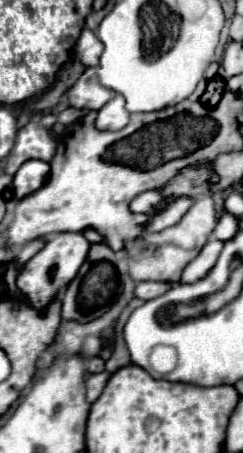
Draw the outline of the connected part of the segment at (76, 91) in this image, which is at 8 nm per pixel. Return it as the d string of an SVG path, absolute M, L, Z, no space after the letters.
M86 67L80 79L66 91L68 105L74 109L86 109L86 111L102 109L102 105L106 105L114 95L116 95L114 91L98 83L96 67Z

